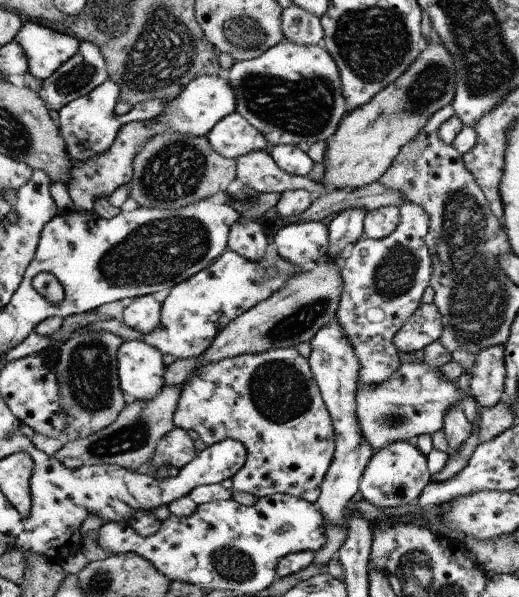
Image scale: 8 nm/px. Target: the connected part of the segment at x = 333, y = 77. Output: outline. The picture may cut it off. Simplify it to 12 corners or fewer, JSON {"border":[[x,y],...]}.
{"border":[[284,38],[224,75],[270,146],[311,145],[347,111],[322,45]]}

